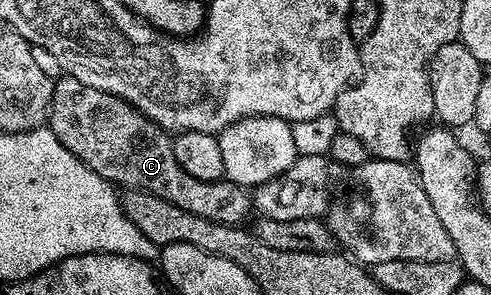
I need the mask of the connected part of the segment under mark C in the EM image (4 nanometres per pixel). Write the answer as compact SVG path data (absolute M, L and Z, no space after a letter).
M58 78L53 85L53 100L49 106L47 126L71 154L83 161L83 165L87 165L95 173L99 173L99 177L118 188L146 191L155 197L163 197L163 201L171 201L171 205L179 205L179 209L187 209L187 213L195 213L195 217L207 217L207 221L219 221L232 227L244 224L249 211L251 215L251 195L246 188L227 178L199 181L199 177L191 177L191 173L187 173L187 169L183 169L183 165L175 161L170 132L164 131L140 109L118 95L91 89L91 85L83 85L83 81L78 79Z

